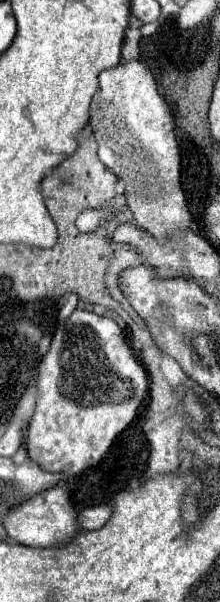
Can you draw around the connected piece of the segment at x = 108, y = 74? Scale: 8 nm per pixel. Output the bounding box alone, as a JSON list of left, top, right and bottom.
[90,61,194,239]

